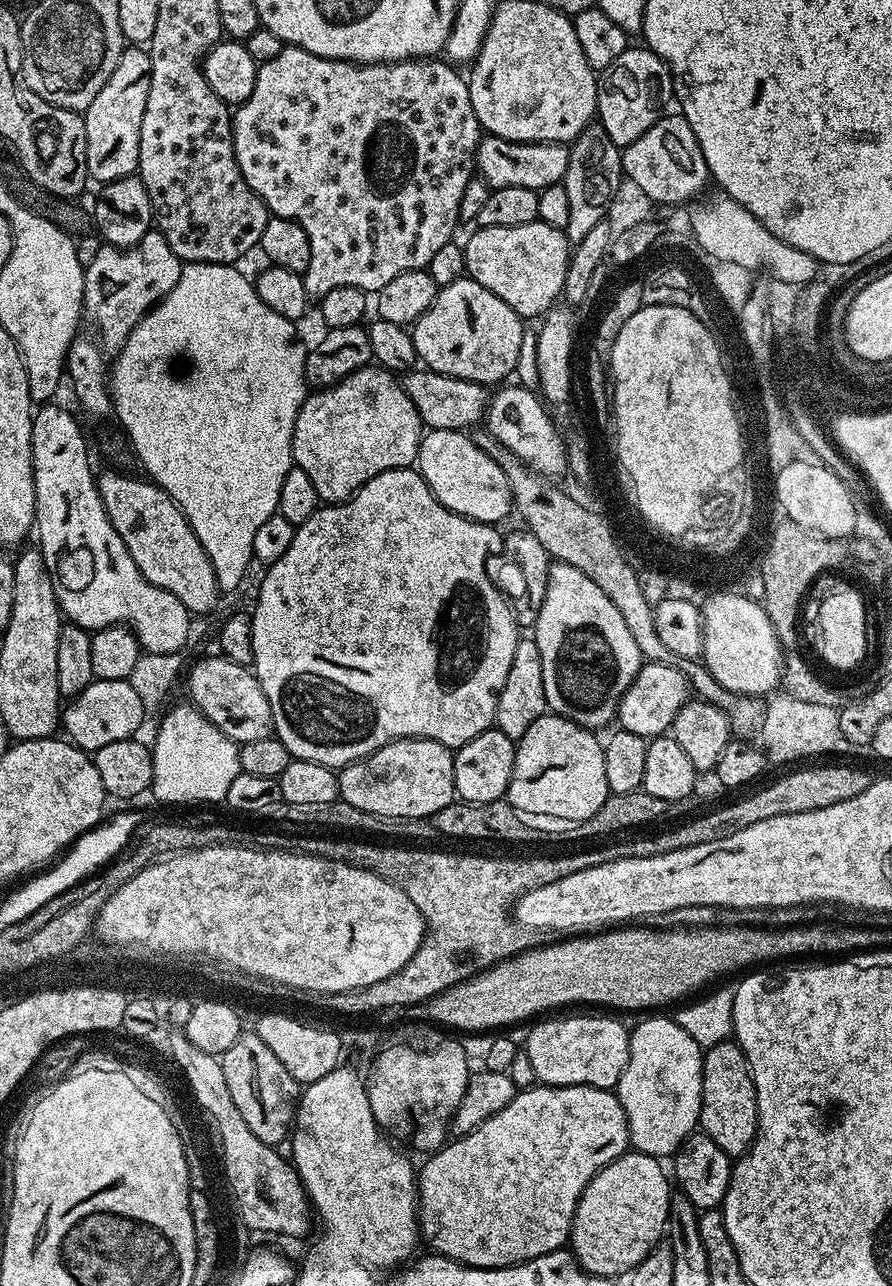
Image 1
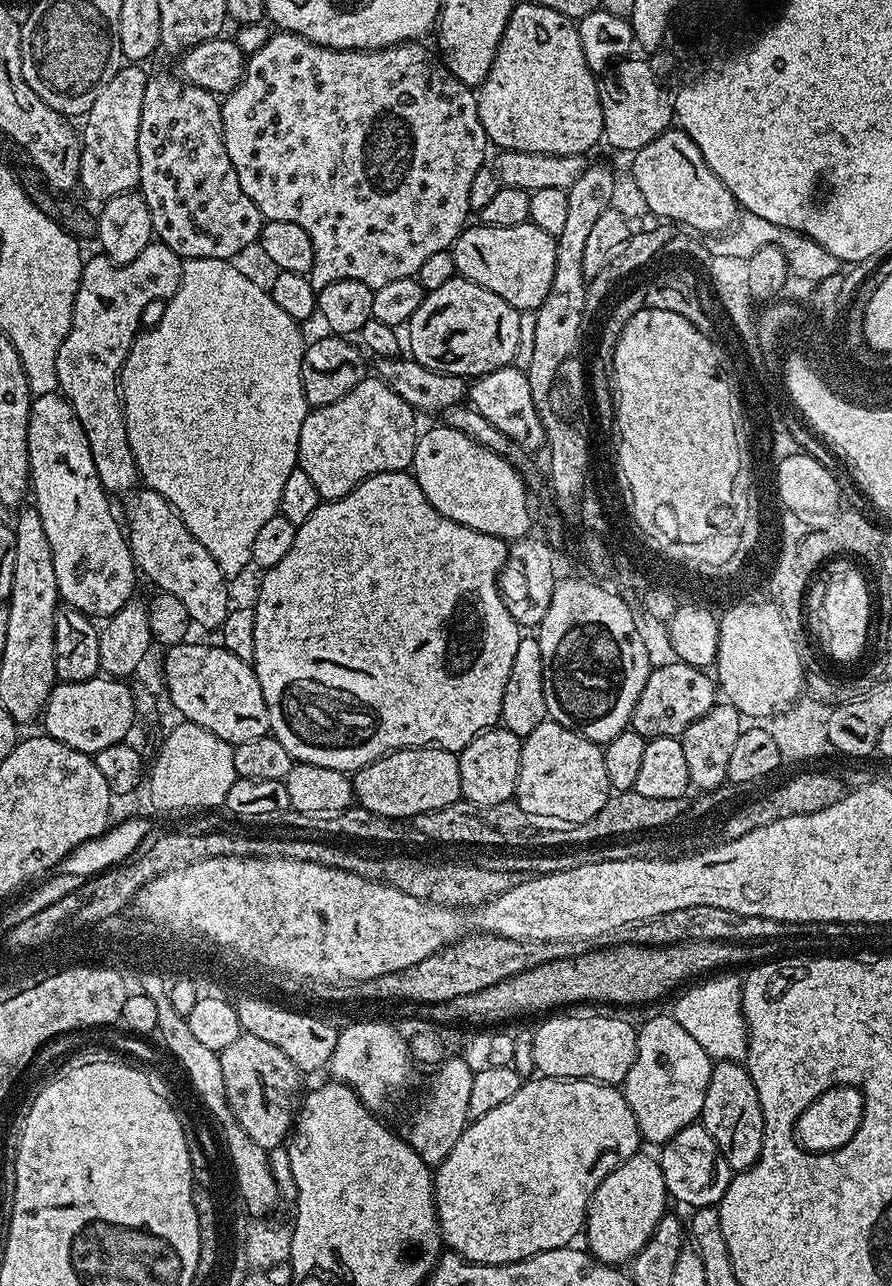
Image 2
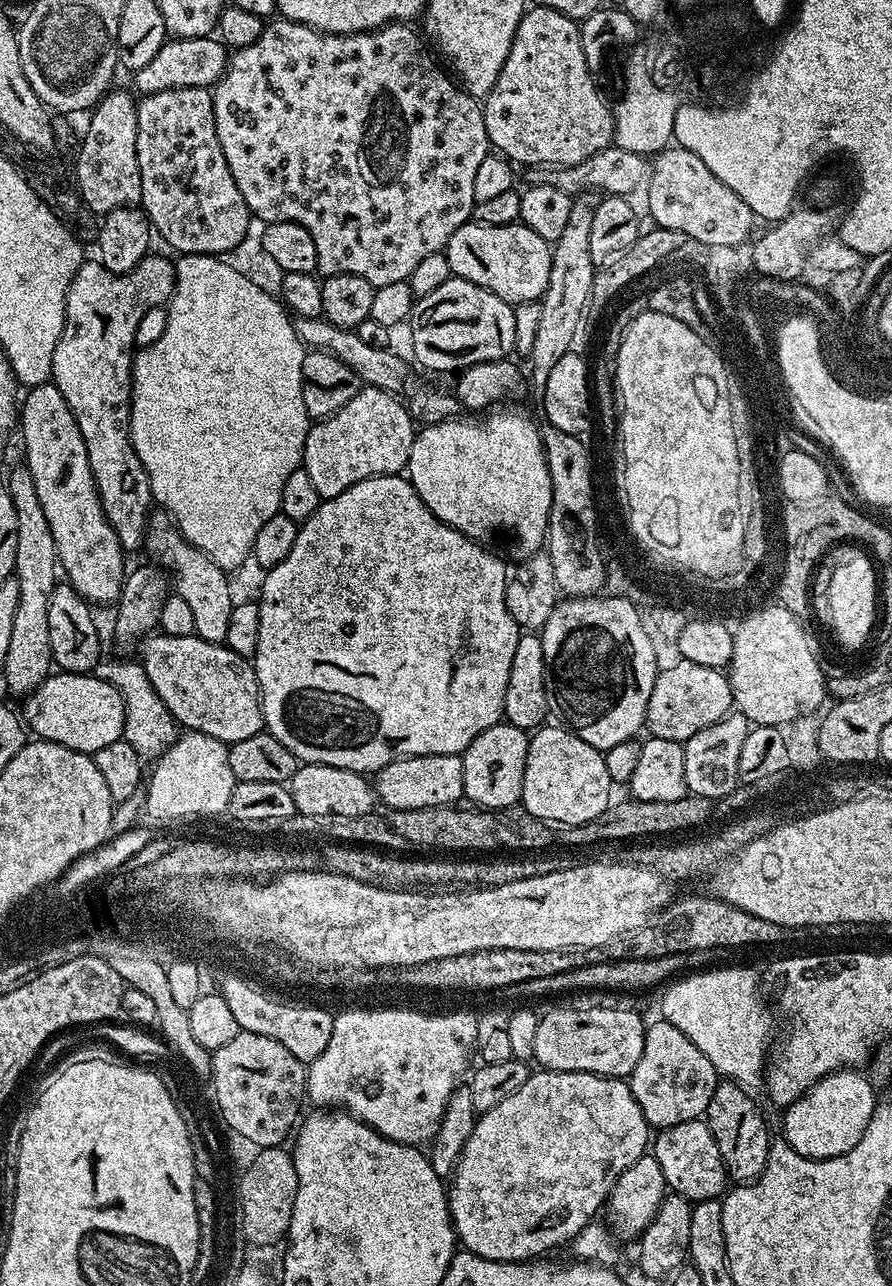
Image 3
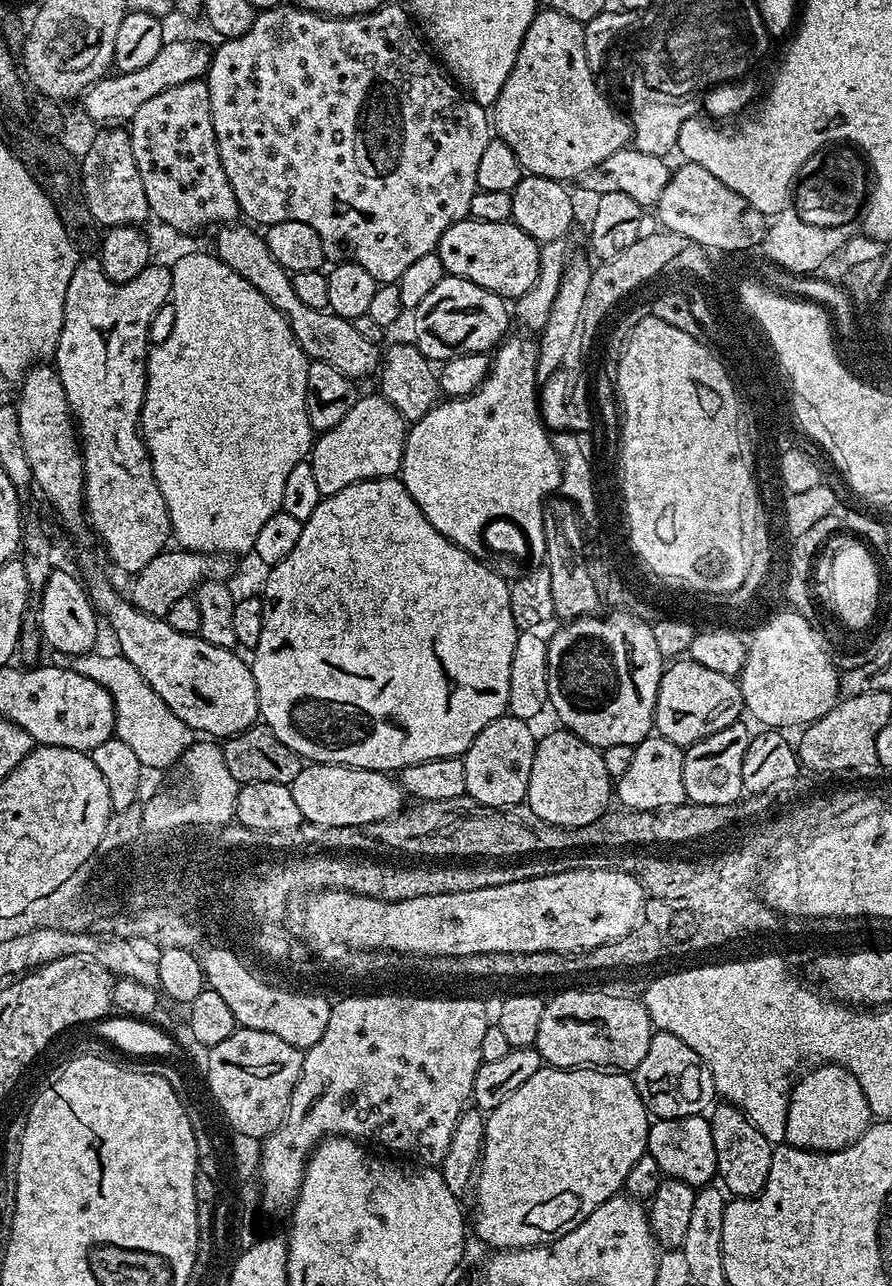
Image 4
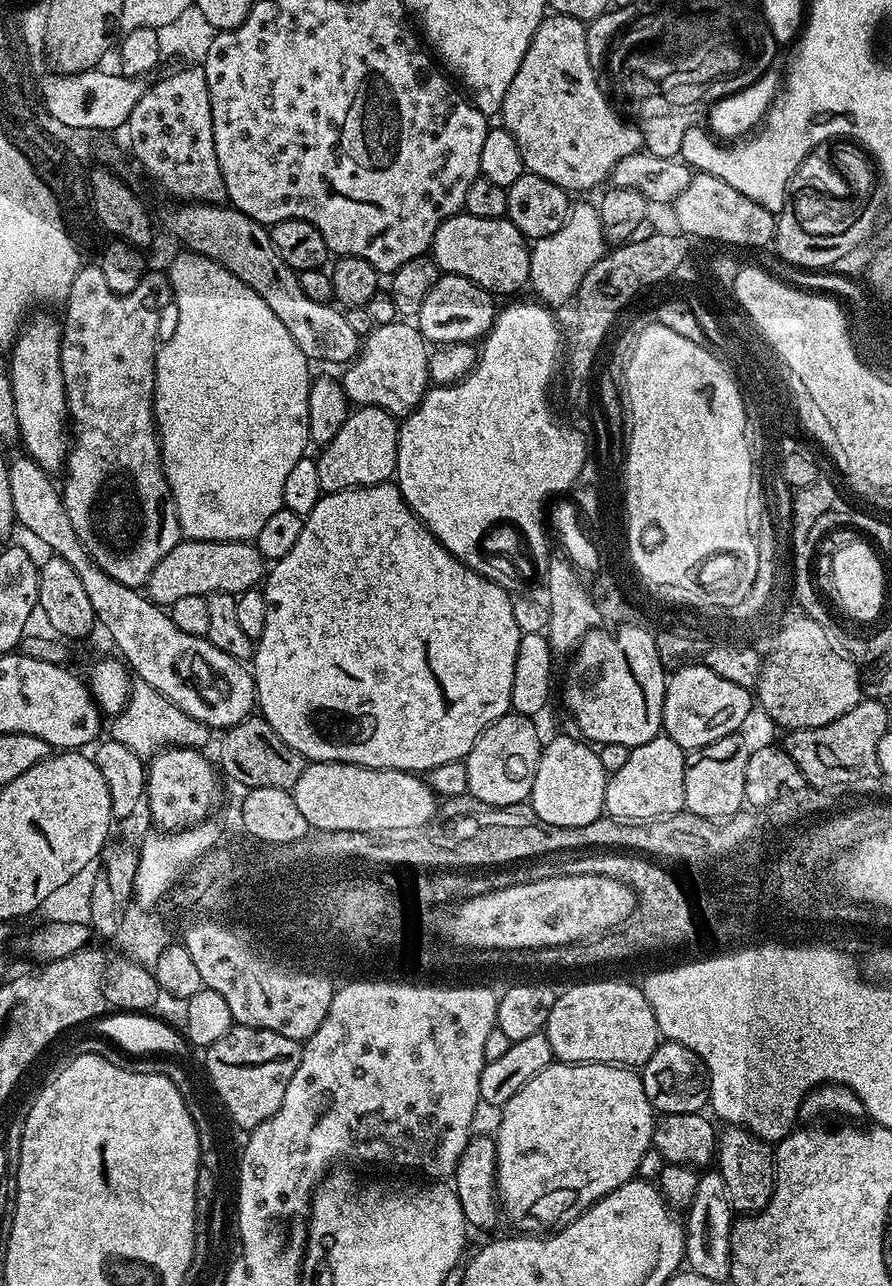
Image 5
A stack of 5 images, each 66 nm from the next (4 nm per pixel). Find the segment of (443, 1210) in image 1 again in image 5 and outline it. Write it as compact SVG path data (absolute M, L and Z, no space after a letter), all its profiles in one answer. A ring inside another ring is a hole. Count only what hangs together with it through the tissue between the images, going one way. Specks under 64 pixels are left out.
M553 1062L548 1067L534 1074L514 1098L510 1098L504 1105L500 1116L500 1125L494 1131L496 1141L496 1194L505 1221L513 1224L515 1231L520 1234L551 1234L564 1228L574 1218L581 1216L594 1202L598 1202L606 1194L610 1194L627 1180L633 1179L639 1173L642 1158L653 1147L652 1130L654 1123L654 1109L646 1098L644 1082L639 1071L623 1067L619 1064L565 1064Z

